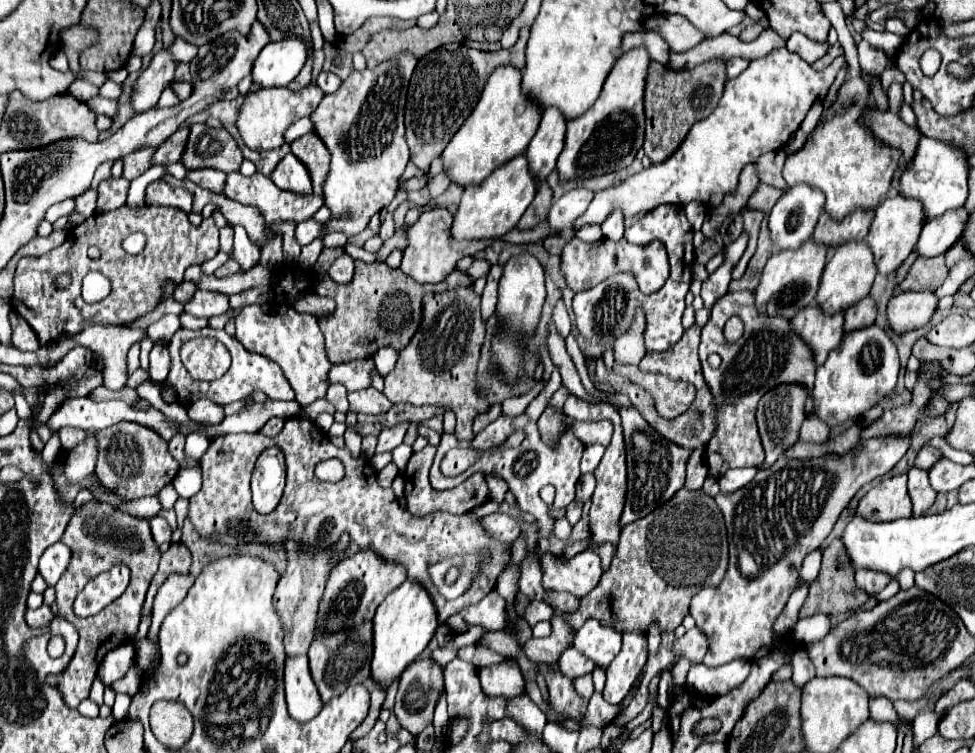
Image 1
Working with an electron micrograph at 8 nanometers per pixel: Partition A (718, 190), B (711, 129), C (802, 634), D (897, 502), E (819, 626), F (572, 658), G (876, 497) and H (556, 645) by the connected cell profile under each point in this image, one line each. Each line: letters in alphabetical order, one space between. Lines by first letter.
A B
C E
D G
F
H

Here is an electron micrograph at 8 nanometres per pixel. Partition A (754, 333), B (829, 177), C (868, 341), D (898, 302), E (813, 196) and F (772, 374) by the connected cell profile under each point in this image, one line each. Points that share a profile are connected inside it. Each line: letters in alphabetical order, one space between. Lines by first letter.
A F
B
C
D
E

